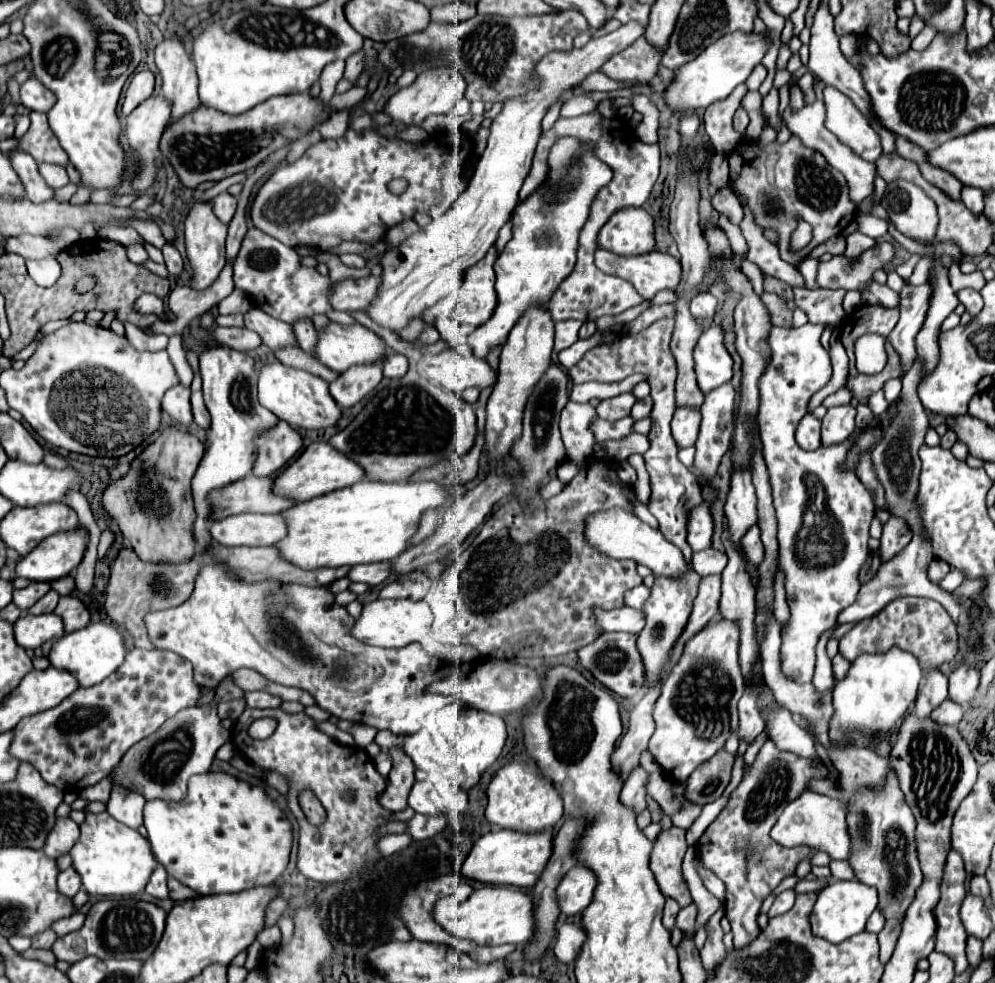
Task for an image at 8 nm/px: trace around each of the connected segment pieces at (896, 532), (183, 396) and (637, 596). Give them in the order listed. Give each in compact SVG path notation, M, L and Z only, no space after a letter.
M891 517L885 525L883 525L883 535L881 535L881 563L887 563L889 559L893 559L899 551L903 551L911 541L911 529L909 525L899 519L899 517Z
M181 383L177 387L171 387L163 397L163 409L169 413L169 417L181 425L189 425L193 421L191 415L191 403L189 403L191 389L183 387Z
M639 585L625 593L625 605L633 607L633 609L641 609L643 603L647 601L647 597L649 597L649 589L645 585Z

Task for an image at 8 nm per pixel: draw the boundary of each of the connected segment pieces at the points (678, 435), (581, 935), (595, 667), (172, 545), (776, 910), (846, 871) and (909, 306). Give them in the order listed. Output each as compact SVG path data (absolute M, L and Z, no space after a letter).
M679 407L675 411L673 421L671 421L671 431L679 449L695 445L699 423L701 423L701 413L693 411L693 407Z
M563 923L557 931L557 941L553 947L557 959L561 959L563 963L573 963L579 957L585 939L587 939L587 933L581 925Z
M603 633L587 647L579 649L579 661L581 665L591 671L591 675L603 683L609 691L621 695L621 697L633 697L643 689L643 663L641 655L637 655L635 647L637 635L631 633Z
M171 423L171 427L163 429L163 433L155 439L155 443L147 445L137 459L131 461L131 469L121 479L115 479L107 485L103 491L103 509L113 517L131 545L131 549L143 559L145 563L189 563L195 555L195 543L193 543L193 497L191 497L191 479L195 475L197 463L201 461L201 451L205 451L205 445L195 439L189 431L181 431L177 423Z
M791 889L791 891L783 891L783 893L779 893L767 915L769 915L769 917L775 917L775 915L781 915L781 913L787 913L787 911L793 907L795 897L797 897L797 893L795 893L793 889Z
M833 861L833 863L829 865L829 869L831 869L831 875L833 875L835 879L853 879L853 877L855 877L855 871L853 871L853 867L849 865L849 861Z
M929 283L921 285L921 287L911 287L905 285L901 289L901 319L897 323L897 327L891 331L891 335L887 337L887 341L897 349L899 357L901 357L901 367L903 367L903 375L911 369L913 361L915 361L915 347L913 347L913 339L917 335L917 331L921 329L921 323L925 319L925 311L929 309Z

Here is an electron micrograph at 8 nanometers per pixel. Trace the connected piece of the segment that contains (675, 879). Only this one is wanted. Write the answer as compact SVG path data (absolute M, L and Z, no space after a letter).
M669 827L657 835L649 861L649 867L663 895L673 897L675 901L679 901L681 907L685 907L685 903L691 903L691 895L681 873L685 851L685 831L681 831L679 827Z

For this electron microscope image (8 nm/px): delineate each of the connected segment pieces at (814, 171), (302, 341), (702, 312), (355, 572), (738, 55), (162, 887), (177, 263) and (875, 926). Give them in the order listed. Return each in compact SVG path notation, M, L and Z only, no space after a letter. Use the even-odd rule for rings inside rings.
M791 137L783 145L775 145L773 151L761 145L743 143L737 151L733 151L733 155L729 155L729 167L735 193L749 199L749 207L761 229L771 227L779 231L781 257L791 265L797 265L799 259L803 259L813 247L839 235L857 215L857 205L849 199L849 185L845 177L833 169L821 153L803 147L797 137ZM797 215L813 227L813 239L807 249L791 251L791 235L797 229Z
M301 317L295 323L291 323L293 327L293 335L297 339L297 345L309 353L309 347L313 347L313 339L317 339L317 331L313 327L313 321L309 317Z
M701 293L693 299L691 313L699 319L709 319L715 315L715 307L717 307L717 299L711 293Z
M373 563L373 565L355 565L347 577L351 581L361 581L367 585L381 585L391 577L391 573L393 573L391 563Z
M765 29L763 35L757 35L755 31L733 31L711 43L697 59L689 61L685 67L675 71L673 83L665 91L667 105L673 111L697 111L705 109L711 103L725 99L737 85L745 83L745 79L751 75L755 65L763 61L763 55L771 49L771 31Z
M157 863L145 891L151 895L151 897L157 897L157 899L167 899L169 897L169 891L167 891L167 871L161 863Z
M165 243L161 251L163 251L165 265L167 265L169 273L171 273L171 275L179 275L181 269L183 269L183 257L181 257L181 253L179 253L179 251L175 249L175 245L171 245L171 243Z
M877 909L877 911L869 917L869 923L867 923L865 929L867 929L869 933L879 933L879 931L883 929L883 925L885 925L885 915Z

